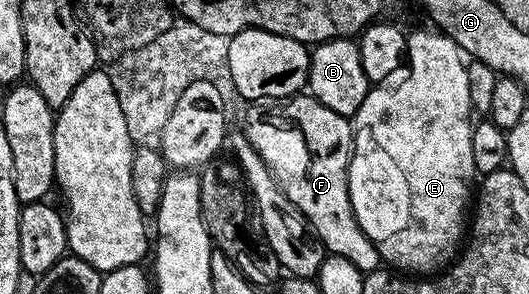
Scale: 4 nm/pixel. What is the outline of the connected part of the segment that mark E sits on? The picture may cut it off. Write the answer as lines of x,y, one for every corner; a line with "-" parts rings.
436,29
410,34
405,44
405,59
405,80
398,87
370,86
363,105
359,105
356,115
352,116
351,122
356,128
352,151
385,151
401,171
407,195
403,195
399,203
407,203
407,219
399,231
391,233
389,237
381,237
376,243
377,252
390,268
425,277
452,264
467,235
467,220
471,215
471,188
475,183
471,153
475,112
471,89
467,89
467,63
461,48
455,45
455,41
451,41
451,37
442,35

